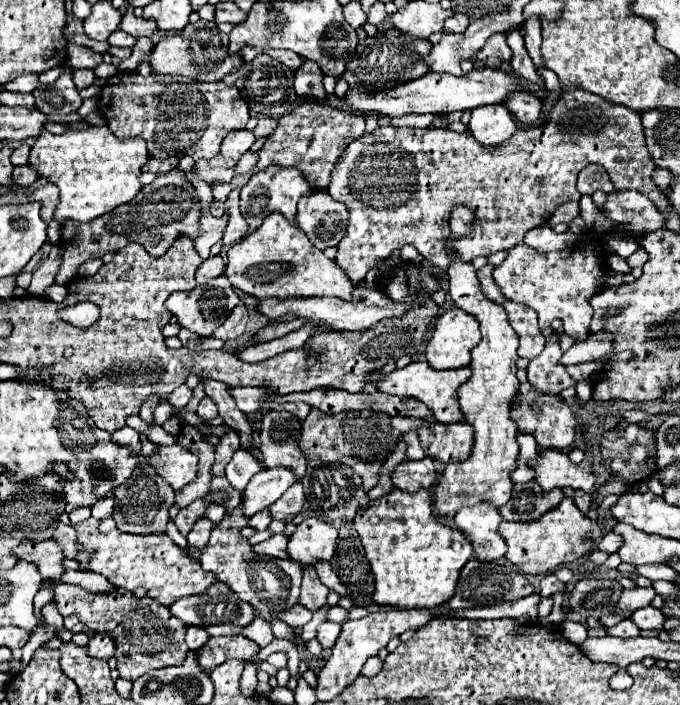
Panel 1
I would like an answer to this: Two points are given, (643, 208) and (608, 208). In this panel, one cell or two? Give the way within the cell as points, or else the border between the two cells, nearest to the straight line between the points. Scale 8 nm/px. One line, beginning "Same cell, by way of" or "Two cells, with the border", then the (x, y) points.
Same cell, by way of (626, 204)

